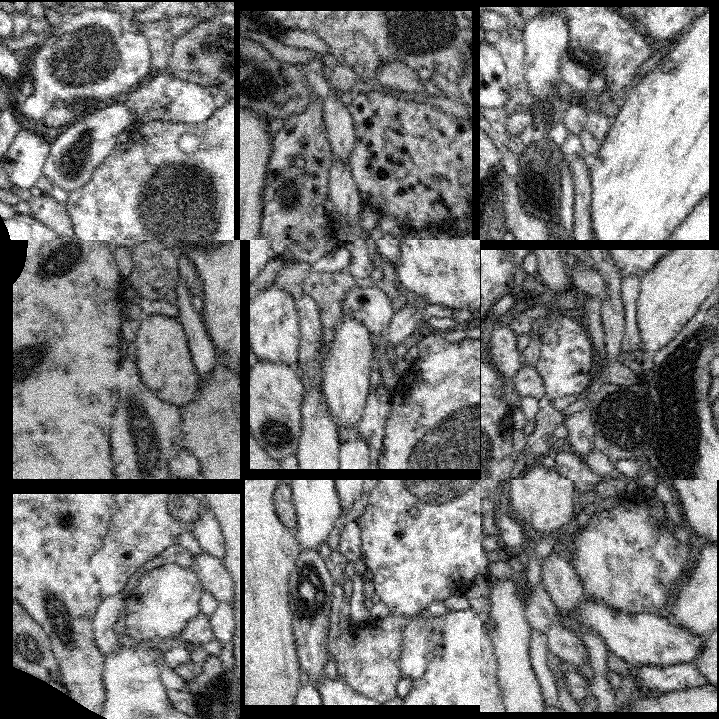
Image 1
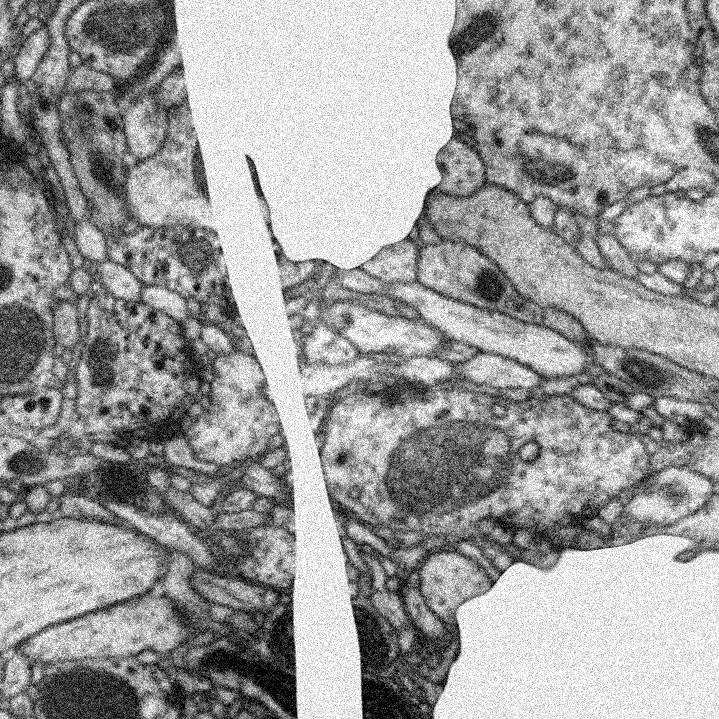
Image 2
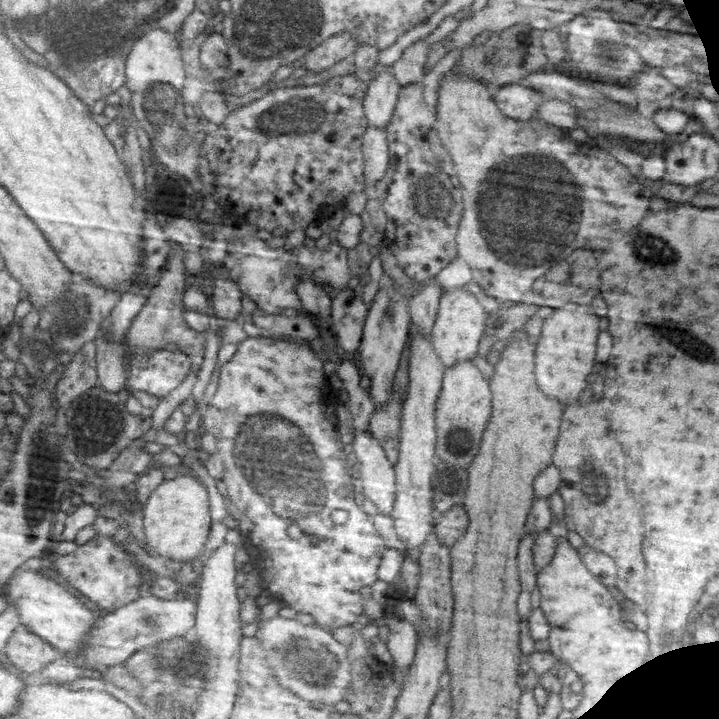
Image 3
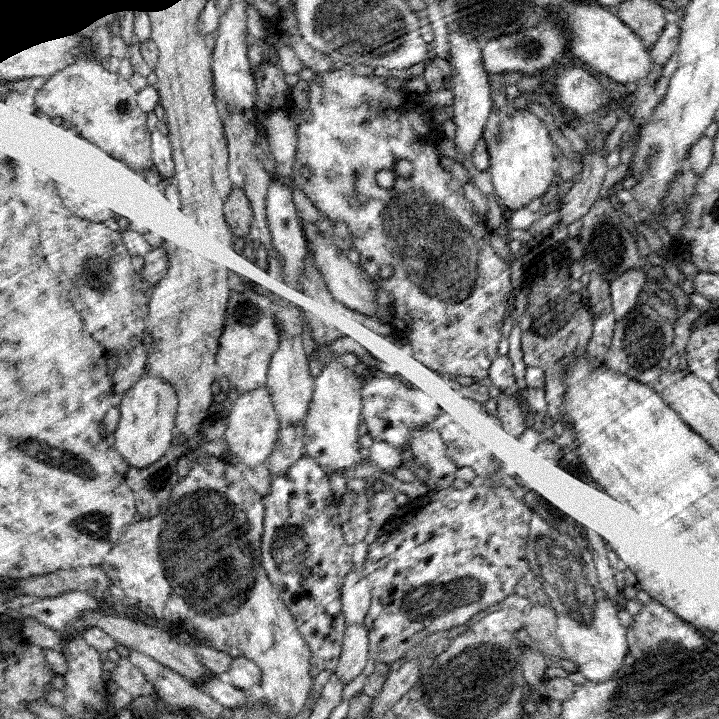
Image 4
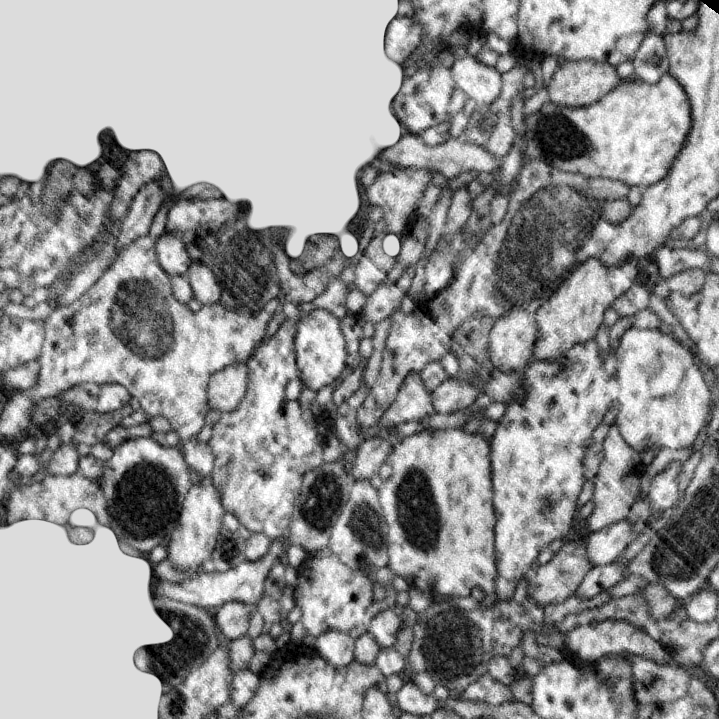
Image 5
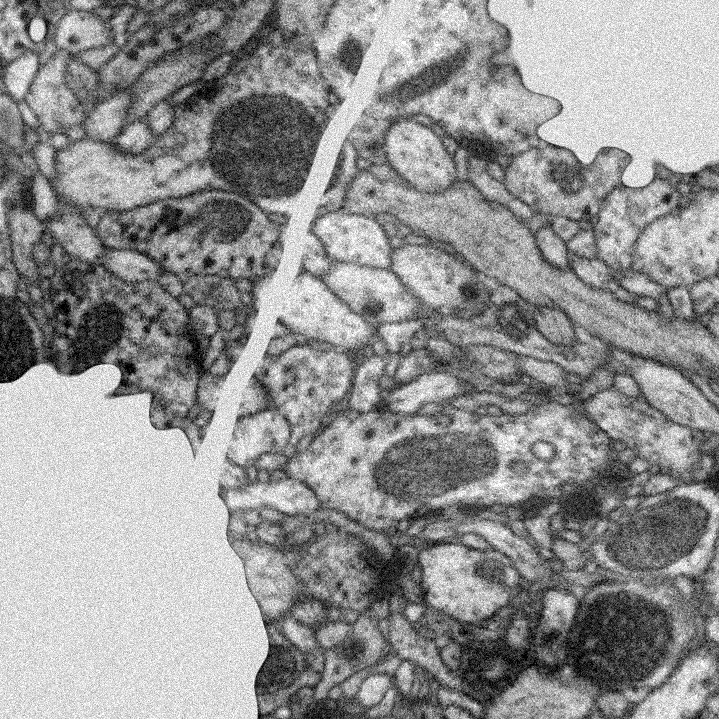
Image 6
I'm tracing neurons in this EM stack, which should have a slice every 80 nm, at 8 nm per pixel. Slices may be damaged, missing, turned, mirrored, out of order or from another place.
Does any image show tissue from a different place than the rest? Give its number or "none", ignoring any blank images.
5

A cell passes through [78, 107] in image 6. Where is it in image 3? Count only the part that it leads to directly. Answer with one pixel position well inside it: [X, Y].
[508, 4]

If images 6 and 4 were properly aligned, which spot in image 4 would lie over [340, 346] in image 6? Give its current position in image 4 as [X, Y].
[358, 397]

